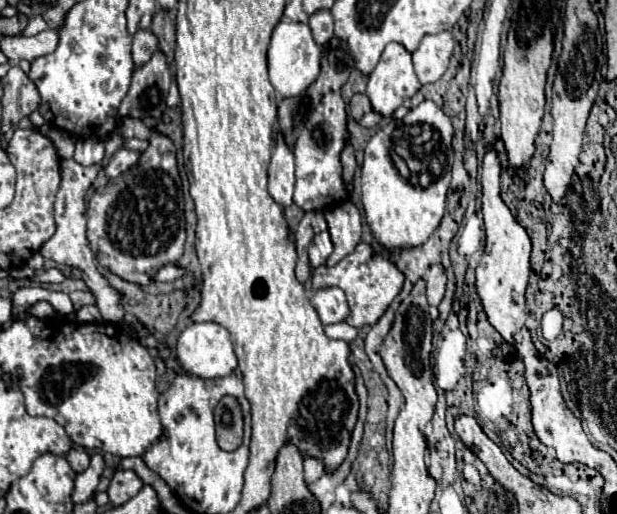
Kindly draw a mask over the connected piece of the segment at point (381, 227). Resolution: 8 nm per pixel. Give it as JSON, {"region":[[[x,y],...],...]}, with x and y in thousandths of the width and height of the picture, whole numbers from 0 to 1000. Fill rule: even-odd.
{"region":[[[687,195],[652,237],[616,249],[590,288],[587,397],[593,432],[609,467],[626,482],[687,475],[716,428],[723,374],[733,346],[736,245],[703,198]]]}

